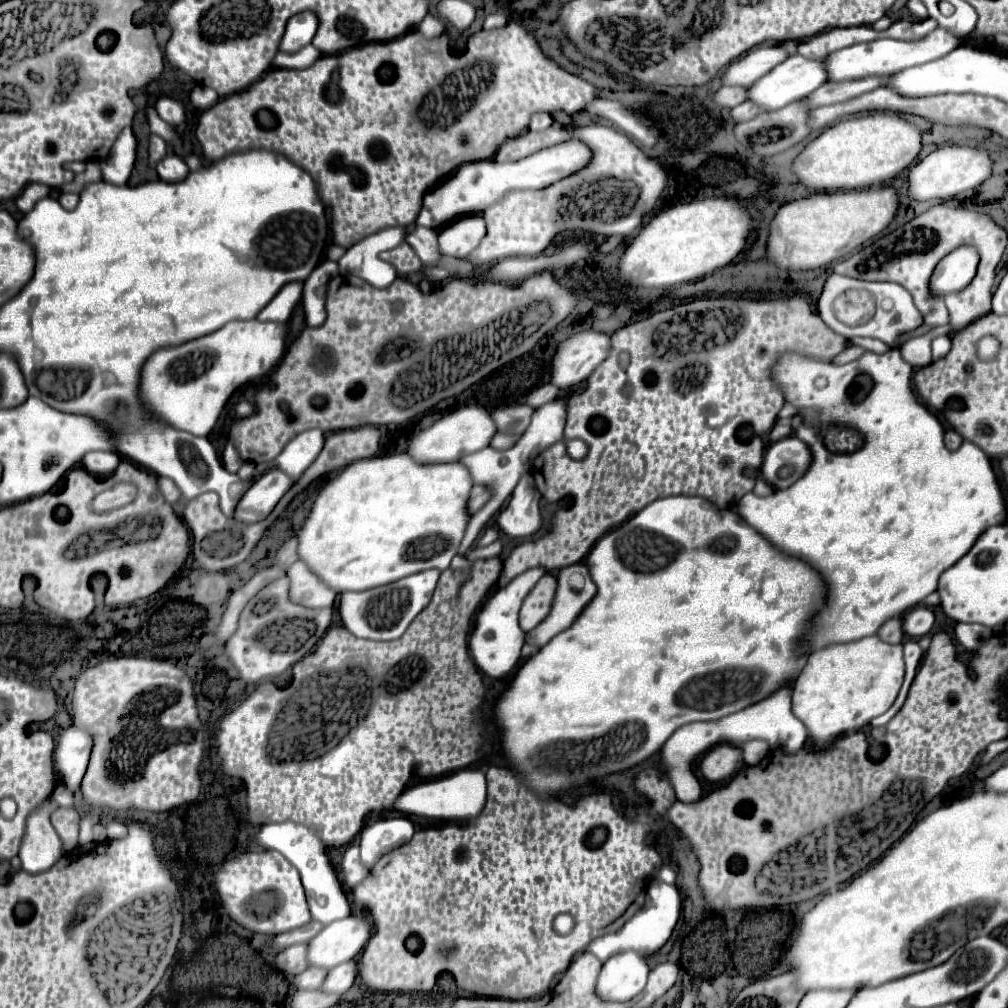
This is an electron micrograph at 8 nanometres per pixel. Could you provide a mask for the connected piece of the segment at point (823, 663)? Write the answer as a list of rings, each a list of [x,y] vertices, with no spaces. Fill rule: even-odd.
[[[868,636],[856,642],[846,644],[832,644],[822,650],[810,654],[806,668],[798,676],[792,692],[792,710],[794,714],[804,720],[810,740],[816,748],[826,748],[834,742],[840,734],[848,734],[860,730],[862,726],[870,724],[872,718],[884,714],[896,700],[900,686],[904,680],[904,660],[902,660],[902,644],[892,646],[882,642],[878,636]]]

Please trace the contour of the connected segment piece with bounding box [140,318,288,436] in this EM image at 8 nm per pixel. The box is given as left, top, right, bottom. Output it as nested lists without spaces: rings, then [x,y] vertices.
[[[254,318],[234,320],[188,344],[162,348],[144,364],[140,398],[150,414],[156,412],[170,426],[194,436],[208,436],[234,390],[270,374],[278,366],[286,352],[286,336],[288,324],[258,322]]]

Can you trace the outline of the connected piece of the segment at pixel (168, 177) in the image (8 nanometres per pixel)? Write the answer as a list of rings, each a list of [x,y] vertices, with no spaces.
[[[168,154],[156,164],[156,172],[164,182],[180,182],[188,176],[188,166],[180,156]]]

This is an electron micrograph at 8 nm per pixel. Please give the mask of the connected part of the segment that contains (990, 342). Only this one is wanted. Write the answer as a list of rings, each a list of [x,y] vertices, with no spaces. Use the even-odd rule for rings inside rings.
[[[986,336],[986,338],[980,340],[980,344],[978,344],[978,356],[980,356],[982,360],[994,358],[996,352],[998,352],[998,340],[996,340],[996,338]]]

